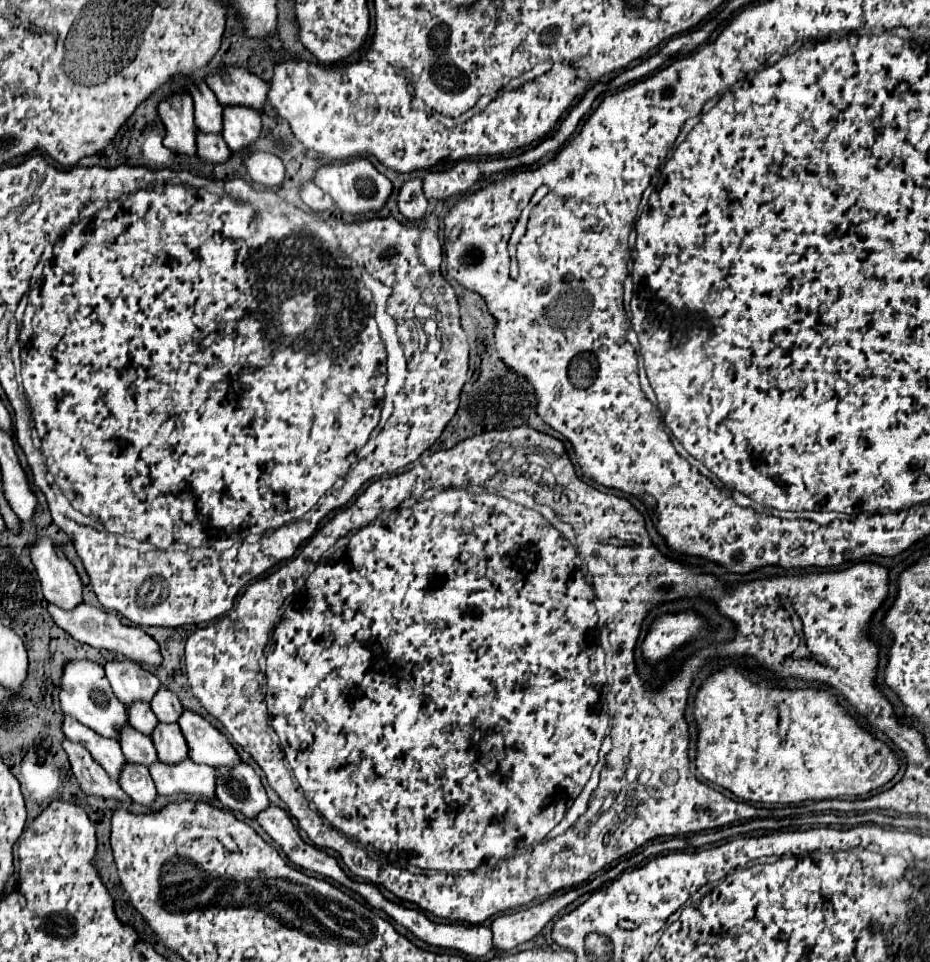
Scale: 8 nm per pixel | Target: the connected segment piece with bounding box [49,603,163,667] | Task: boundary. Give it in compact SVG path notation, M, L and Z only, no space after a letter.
M81 603L73 611L63 611L63 609L55 607L55 605L49 605L49 613L51 613L53 621L61 629L65 629L73 639L77 639L81 643L121 653L123 657L127 657L127 659L131 659L135 663L149 663L153 667L159 667L159 663L163 663L163 655L159 651L159 643L155 643L155 639L151 635L147 635L143 629L123 625L121 619L111 615L111 613L105 613L105 611L95 609L91 605L85 605L85 603Z

